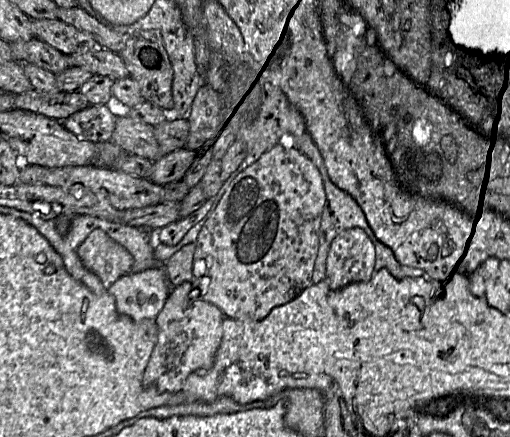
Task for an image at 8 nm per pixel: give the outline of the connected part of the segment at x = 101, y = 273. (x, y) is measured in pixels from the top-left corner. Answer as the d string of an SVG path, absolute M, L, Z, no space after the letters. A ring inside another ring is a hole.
M102 230L92 231L76 252L84 266L99 277L105 289L131 273L134 266L131 253Z

